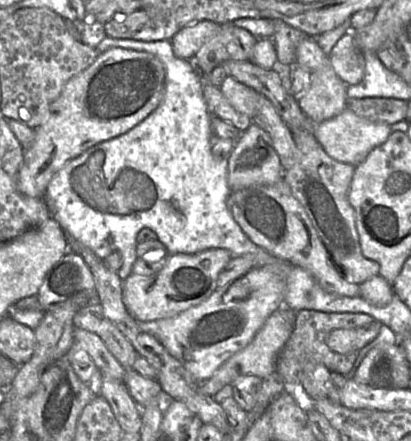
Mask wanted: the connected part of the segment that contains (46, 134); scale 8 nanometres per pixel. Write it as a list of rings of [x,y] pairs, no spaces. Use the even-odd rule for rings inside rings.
[[[113,47],[102,53],[99,53],[96,61],[90,67],[76,74],[67,81],[58,98],[50,105],[49,113],[45,121],[37,128],[35,128],[34,140],[28,148],[25,148],[23,162],[18,171],[17,186],[19,191],[28,197],[44,199],[52,177],[56,172],[64,167],[66,163],[81,155],[83,152],[93,147],[94,145],[126,133],[127,131],[138,125],[140,122],[142,122],[146,117],[148,117],[159,106],[160,102],[163,99],[165,92],[165,81],[166,69],[164,64],[158,57],[149,52],[122,47]]]

